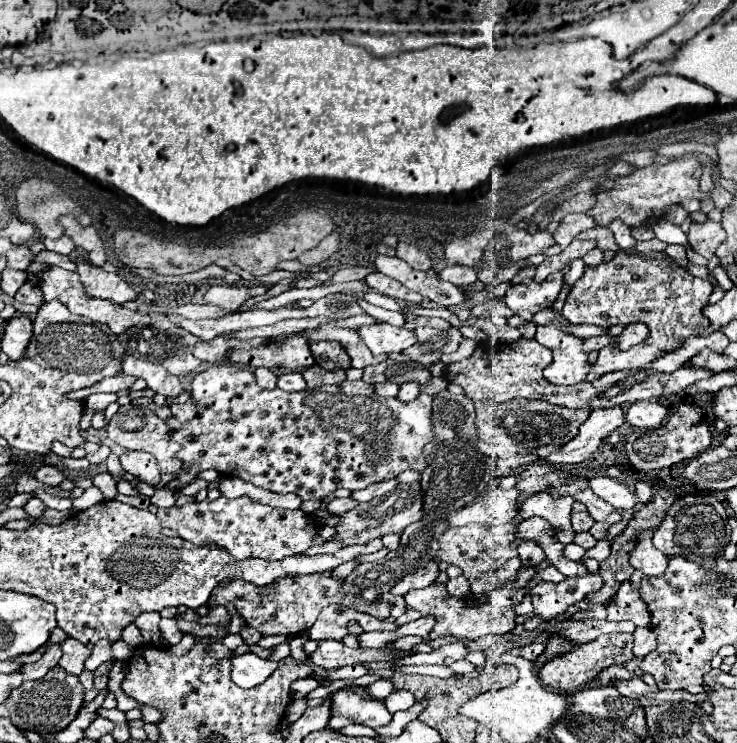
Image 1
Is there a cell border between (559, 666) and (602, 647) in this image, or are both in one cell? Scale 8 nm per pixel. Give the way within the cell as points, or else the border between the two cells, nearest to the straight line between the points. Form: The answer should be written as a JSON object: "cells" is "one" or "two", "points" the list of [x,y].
{"cells":"one","points":[[581,664]]}

